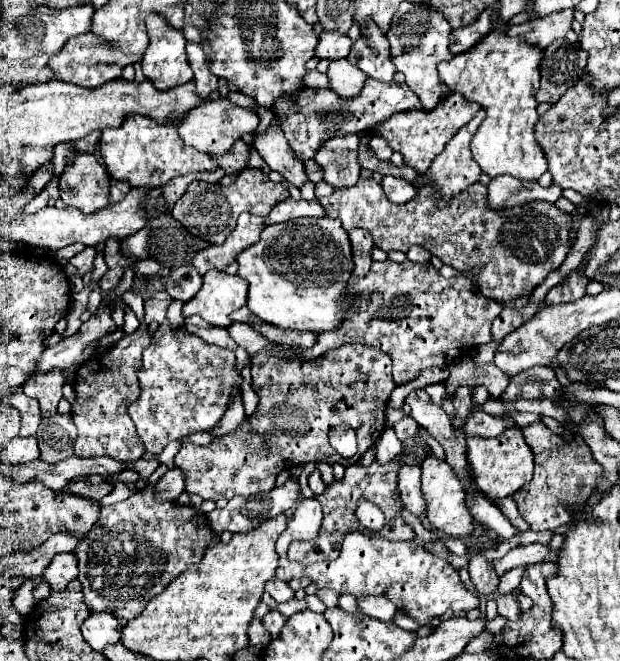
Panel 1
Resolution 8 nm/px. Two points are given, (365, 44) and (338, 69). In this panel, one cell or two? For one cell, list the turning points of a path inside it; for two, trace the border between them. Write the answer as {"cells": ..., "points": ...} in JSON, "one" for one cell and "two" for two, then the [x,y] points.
{"cells":"two","points":[[348,58],[353,64],[356,64],[359,68],[361,68],[361,70],[368,77]]}

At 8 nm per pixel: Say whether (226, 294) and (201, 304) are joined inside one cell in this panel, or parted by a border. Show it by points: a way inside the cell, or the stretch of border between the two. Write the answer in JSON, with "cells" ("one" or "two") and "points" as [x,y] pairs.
{"cells":"one","points":[[206,299]]}

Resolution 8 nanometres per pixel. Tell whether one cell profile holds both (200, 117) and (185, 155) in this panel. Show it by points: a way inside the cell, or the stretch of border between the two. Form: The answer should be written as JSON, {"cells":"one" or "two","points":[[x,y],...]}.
{"cells":"two","points":[[178,127],[179,136],[189,146],[211,156]]}

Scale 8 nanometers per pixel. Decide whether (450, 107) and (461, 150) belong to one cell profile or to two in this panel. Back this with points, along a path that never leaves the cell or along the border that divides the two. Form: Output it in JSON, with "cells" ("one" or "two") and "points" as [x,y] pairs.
{"cells":"two","points":[[424,173],[429,170],[433,160],[441,154],[442,149],[445,149],[451,138],[463,126],[466,126],[475,118],[477,112],[482,109]]}

